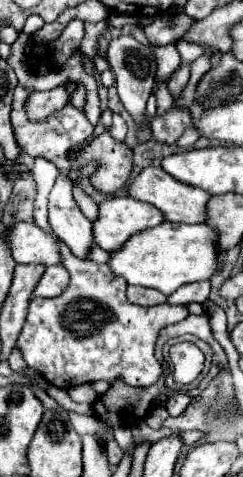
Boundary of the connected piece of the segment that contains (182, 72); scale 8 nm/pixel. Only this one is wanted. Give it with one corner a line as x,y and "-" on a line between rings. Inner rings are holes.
181,65
181,67
177,69
177,73
171,75
171,79
169,79
169,83
167,83
169,93
173,95
173,99
179,97
179,93
181,93
183,87
187,85
187,81
189,81
189,67
187,67
187,65

